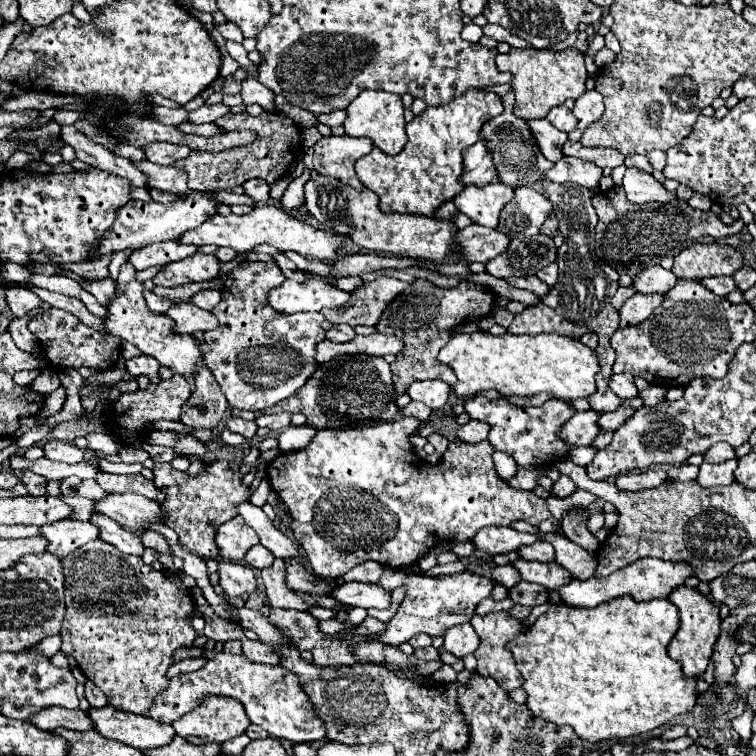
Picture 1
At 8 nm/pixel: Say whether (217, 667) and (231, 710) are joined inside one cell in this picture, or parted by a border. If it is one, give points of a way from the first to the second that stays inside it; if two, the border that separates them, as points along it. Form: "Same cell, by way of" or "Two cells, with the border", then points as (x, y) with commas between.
Two cells, with the border (190, 712), (202, 703), (205, 695), (227, 696), (231, 699), (239, 700), (239, 703), (243, 704), (251, 723)

